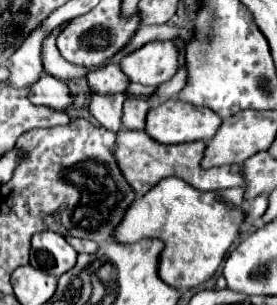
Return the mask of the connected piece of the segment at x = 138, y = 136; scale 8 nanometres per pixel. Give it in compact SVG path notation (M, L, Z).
M117 131L117 141L113 145L113 155L117 159L117 165L127 179L127 183L133 187L137 195L147 193L155 183L159 183L165 177L179 177L193 185L199 191L221 191L229 187L241 187L241 173L239 167L213 167L213 169L201 169L201 151L205 149L205 143L193 141L193 143L179 143L179 145L161 145L149 139L143 131Z

